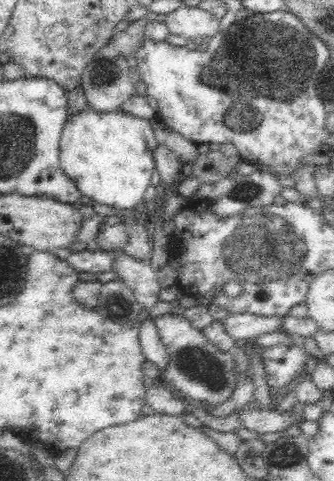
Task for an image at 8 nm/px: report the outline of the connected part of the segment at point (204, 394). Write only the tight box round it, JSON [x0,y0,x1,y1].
[153,313,242,407]

